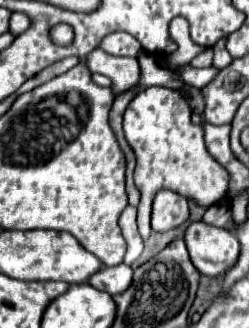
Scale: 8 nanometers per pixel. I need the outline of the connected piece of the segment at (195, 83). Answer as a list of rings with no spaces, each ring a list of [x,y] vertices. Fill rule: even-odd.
[[[180,66],[176,72],[182,78],[182,82],[192,88],[206,86],[218,74],[216,68],[192,68],[192,66]]]

